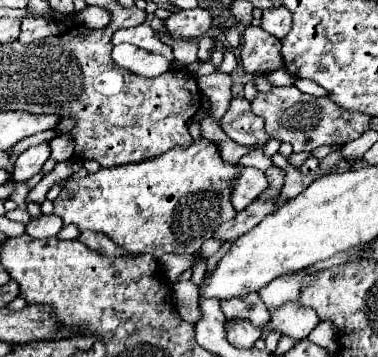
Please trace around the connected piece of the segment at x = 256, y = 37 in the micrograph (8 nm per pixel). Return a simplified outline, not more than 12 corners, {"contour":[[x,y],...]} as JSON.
{"contour":[[245,28],[245,68],[283,66],[281,40],[263,28]]}

